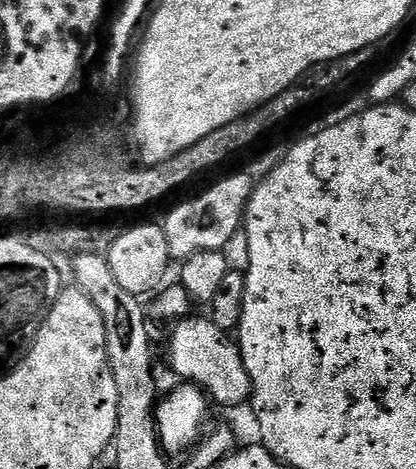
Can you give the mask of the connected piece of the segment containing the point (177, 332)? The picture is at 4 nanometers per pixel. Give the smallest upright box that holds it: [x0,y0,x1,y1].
[170,315,251,408]

